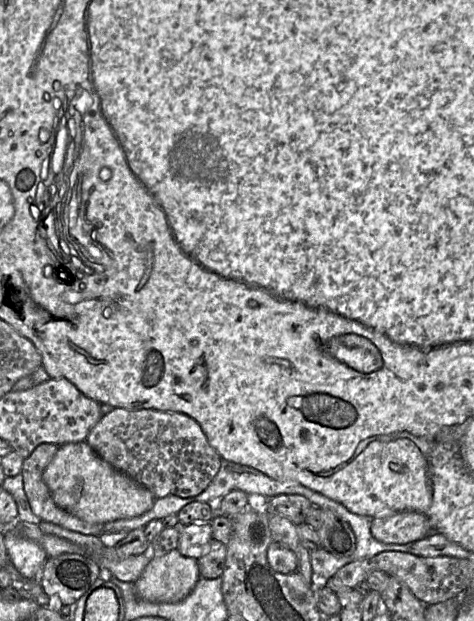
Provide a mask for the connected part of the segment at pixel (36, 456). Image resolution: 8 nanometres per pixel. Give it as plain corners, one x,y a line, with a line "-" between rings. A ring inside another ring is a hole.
42,443
23,461
21,474
30,507
42,521
81,534
100,536
105,533
104,524
86,522
58,507
43,481
43,472
58,448
56,444

